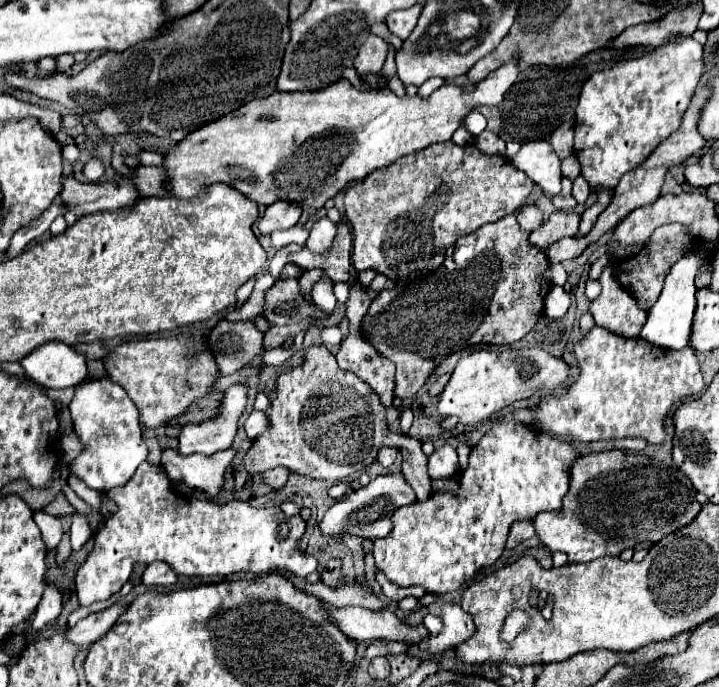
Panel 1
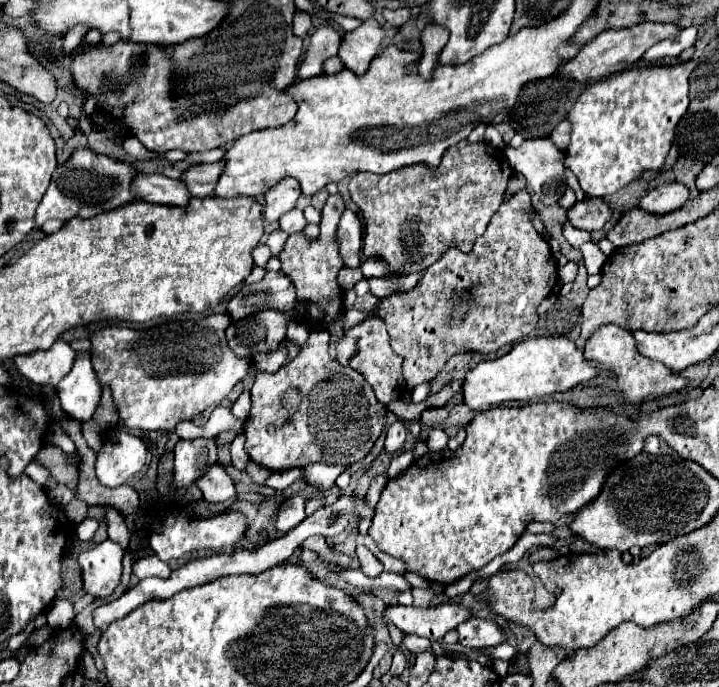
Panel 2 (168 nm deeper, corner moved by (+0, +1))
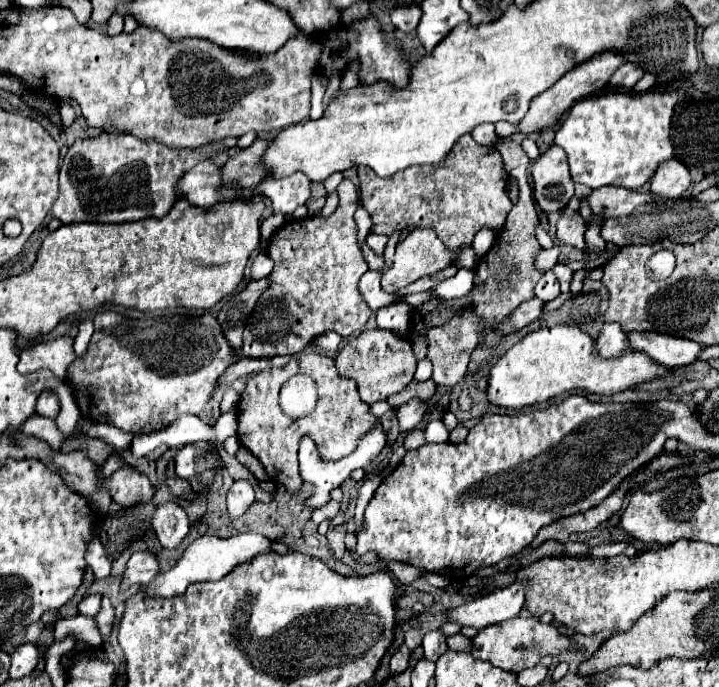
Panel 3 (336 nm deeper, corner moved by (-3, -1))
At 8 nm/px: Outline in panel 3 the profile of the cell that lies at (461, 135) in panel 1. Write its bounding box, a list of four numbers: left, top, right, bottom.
[496,50,626,138]

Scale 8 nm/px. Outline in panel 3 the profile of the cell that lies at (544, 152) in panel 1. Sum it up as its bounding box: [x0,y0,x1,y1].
[530,144,574,212]

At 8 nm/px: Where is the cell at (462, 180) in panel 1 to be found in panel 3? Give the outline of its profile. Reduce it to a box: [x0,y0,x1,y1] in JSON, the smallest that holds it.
[358,134,512,250]

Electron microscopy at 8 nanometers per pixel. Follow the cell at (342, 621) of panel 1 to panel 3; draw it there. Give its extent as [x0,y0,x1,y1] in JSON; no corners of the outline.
[446,582,524,628]

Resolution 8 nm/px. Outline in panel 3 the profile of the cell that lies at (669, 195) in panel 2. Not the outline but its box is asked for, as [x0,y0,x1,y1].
[650,158,692,200]

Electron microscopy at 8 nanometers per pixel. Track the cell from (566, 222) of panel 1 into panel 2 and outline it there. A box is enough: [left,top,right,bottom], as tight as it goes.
[567,198,613,232]

